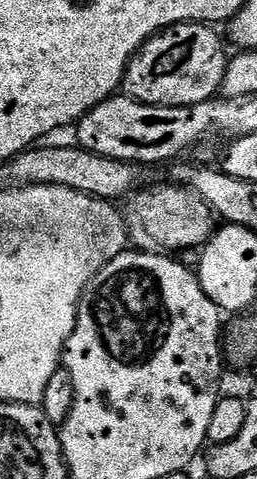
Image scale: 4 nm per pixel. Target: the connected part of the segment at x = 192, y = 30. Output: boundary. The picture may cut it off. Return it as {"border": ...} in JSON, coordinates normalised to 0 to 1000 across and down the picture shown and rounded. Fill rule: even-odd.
{"border":[[[681,50],[669,58],[607,67],[541,98],[525,119],[498,129],[479,157],[475,190],[553,217],[623,217],[646,225],[751,221],[825,207],[864,186],[868,157],[891,123],[891,109],[868,102],[864,79],[837,67],[848,65],[813,50]]]}

